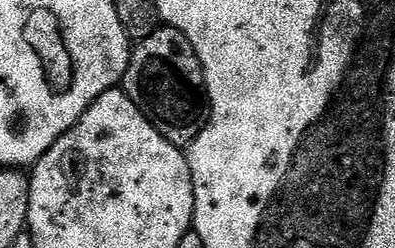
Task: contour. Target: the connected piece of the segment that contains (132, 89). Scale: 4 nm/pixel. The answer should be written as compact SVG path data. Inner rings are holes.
M169 25L154 30L132 49L122 89L169 141L189 144L209 124L211 101L201 60L180 30Z

